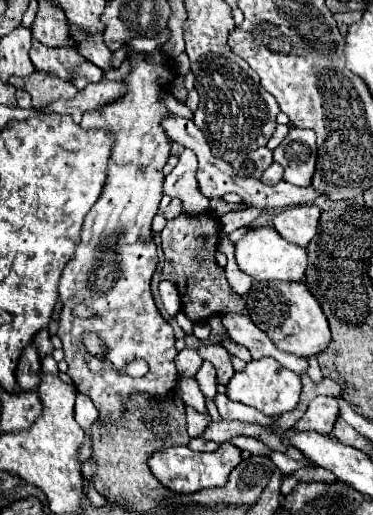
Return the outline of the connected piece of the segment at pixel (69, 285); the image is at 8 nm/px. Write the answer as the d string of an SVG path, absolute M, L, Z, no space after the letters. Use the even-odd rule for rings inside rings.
M131 53L133 69L125 77L125 97L115 101L115 105L105 105L105 109L85 113L81 117L79 125L83 129L107 131L113 135L115 143L103 193L85 217L81 243L63 269L59 283L59 299L65 305L57 337L63 341L65 361L69 365L67 375L81 393L91 397L101 419L111 423L125 419L131 393L167 397L175 391L179 379L175 369L177 349L173 329L157 311L149 287L157 265L151 221L157 215L157 207L163 197L163 167L169 159L169 141L159 125L169 113L163 103L159 103L159 91L161 87L169 87L177 73L171 59L161 65L149 65L143 55L145 53ZM75 305L93 309L97 317L73 317L71 309ZM83 333L95 333L103 341L103 357L85 349L81 339ZM135 359L143 359L149 365L149 373L139 379L123 373L125 365Z

